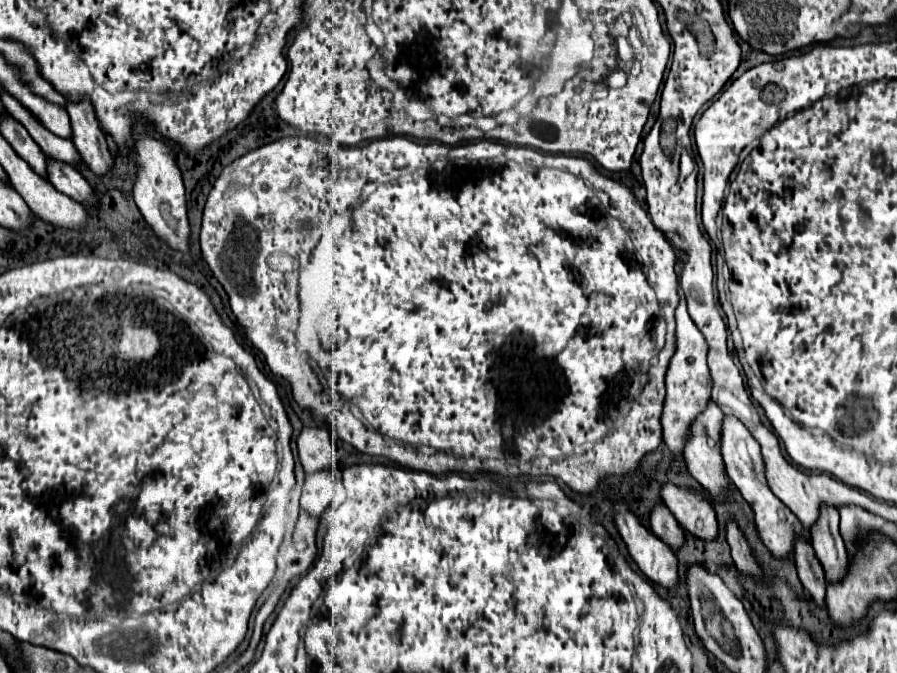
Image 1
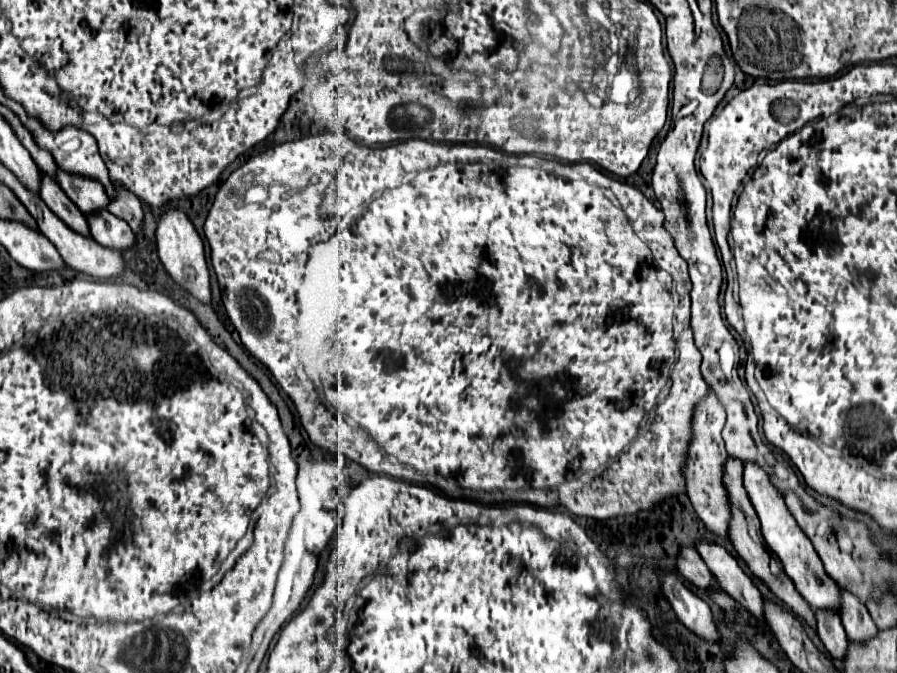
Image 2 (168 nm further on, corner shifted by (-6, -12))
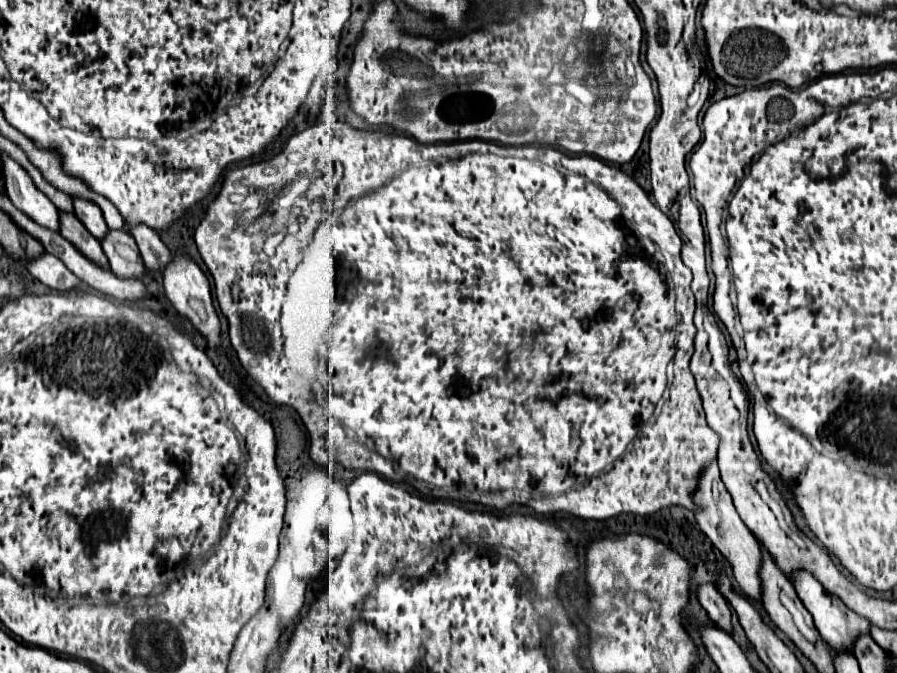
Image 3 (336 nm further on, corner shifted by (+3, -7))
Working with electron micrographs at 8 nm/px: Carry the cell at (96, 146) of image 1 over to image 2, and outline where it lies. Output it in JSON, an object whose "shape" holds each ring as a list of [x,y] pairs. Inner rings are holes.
{"shape":[[[115,188],[117,196],[115,200],[109,202],[109,212],[115,214],[117,218],[123,218],[135,234],[141,232],[141,224],[143,224],[143,204],[139,202],[137,196],[133,196],[131,192],[123,190],[123,188]]]}

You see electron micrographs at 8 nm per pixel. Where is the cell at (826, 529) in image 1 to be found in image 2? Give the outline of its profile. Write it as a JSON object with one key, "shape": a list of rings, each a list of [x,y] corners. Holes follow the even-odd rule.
{"shape":[[[841,590],[841,620],[853,642],[865,642],[865,638],[873,638],[873,634],[877,634],[877,626],[873,624],[865,604],[845,590]]]}

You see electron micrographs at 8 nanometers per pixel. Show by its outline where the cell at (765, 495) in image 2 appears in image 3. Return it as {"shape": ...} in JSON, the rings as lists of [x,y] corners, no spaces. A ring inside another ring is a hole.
{"shape":[[[796,569],[792,575],[792,585],[800,597],[800,601],[804,603],[804,607],[810,611],[810,615],[814,617],[814,625],[820,631],[820,637],[832,647],[832,649],[852,649],[852,641],[854,637],[858,637],[860,633],[870,631],[870,621],[856,615],[852,609],[848,609],[836,595],[830,595],[818,579],[814,579],[812,573],[808,573],[806,569]]]}

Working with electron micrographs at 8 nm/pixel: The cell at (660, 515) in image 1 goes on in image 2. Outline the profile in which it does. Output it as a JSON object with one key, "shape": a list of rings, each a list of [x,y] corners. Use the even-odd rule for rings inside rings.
{"shape":[[[683,548],[679,554],[679,562],[677,562],[677,570],[697,588],[701,590],[709,590],[713,588],[717,582],[713,578],[713,574],[709,572],[707,564],[703,562],[703,558],[697,554],[697,550],[693,548]]]}

